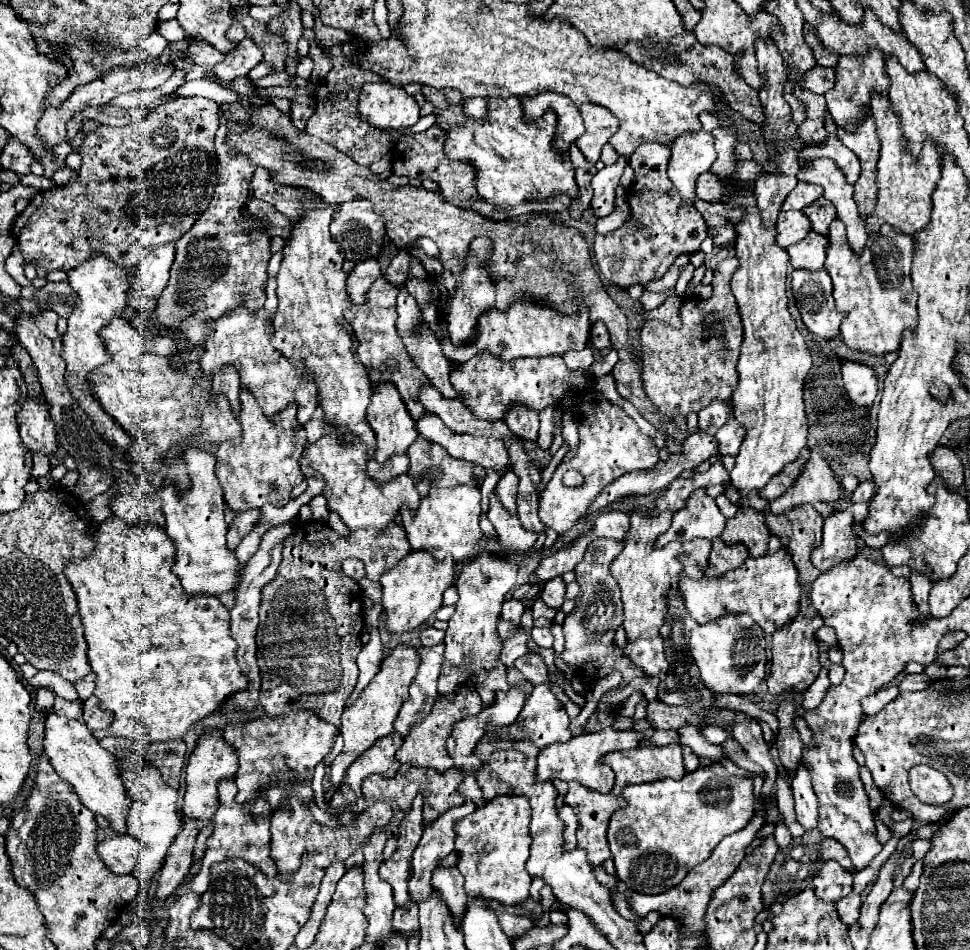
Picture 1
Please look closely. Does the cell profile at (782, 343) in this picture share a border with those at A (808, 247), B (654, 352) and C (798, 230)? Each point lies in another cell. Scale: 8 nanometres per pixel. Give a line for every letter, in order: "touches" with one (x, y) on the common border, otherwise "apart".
A: touches (788, 255)
B: touches (741, 323)
C: touches (775, 240)

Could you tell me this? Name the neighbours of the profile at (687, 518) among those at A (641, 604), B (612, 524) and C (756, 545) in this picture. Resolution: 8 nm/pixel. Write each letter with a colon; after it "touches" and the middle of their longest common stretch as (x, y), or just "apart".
A: touches (665, 531)
B: apart
C: touches (723, 528)

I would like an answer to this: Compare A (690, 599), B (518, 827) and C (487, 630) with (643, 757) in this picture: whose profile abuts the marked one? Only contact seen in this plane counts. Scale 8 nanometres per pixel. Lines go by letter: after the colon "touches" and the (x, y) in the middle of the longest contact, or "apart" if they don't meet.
A: apart
B: apart
C: apart

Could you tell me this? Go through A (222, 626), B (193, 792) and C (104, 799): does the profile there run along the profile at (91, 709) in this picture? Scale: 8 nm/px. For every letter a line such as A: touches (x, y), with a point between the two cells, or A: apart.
A: touches (104, 710)
B: apart
C: touches (87, 725)

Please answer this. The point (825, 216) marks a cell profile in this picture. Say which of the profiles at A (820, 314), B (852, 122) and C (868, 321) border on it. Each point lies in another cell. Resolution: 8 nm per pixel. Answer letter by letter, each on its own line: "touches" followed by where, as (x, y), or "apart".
A: apart
B: apart
C: touches (830, 226)

